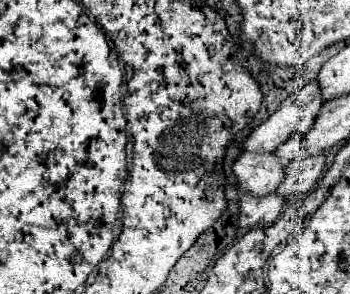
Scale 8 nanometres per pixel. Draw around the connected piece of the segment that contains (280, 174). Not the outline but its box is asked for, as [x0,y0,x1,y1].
[233,154,285,196]

